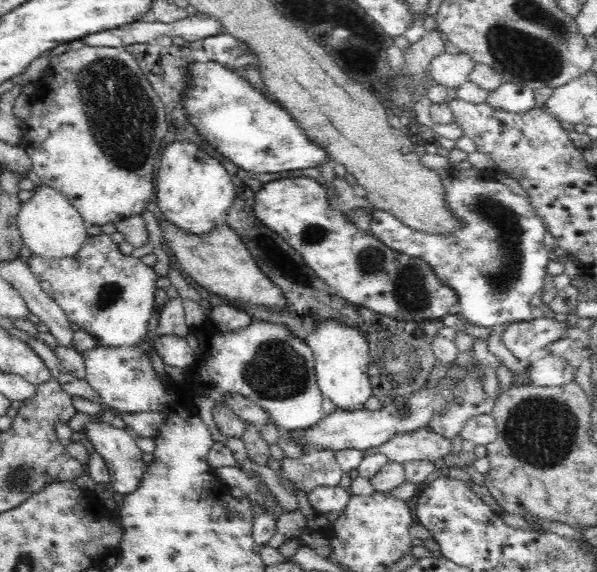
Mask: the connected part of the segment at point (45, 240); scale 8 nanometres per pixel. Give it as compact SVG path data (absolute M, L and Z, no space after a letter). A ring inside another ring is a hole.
M41 184L34 187L34 194L27 202L23 202L21 210L17 215L18 228L23 240L23 244L36 256L46 259L62 258L64 256L76 256L76 252L82 248L88 234L86 233L86 223L82 219L77 208L60 192L57 188L49 184Z

